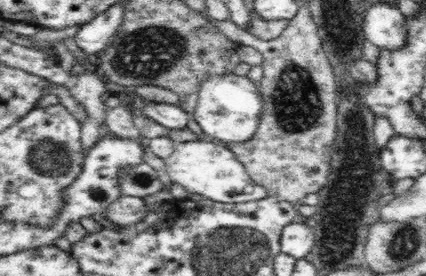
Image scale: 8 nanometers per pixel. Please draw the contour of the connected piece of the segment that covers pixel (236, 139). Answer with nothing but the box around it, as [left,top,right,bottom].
[192,73,264,144]

